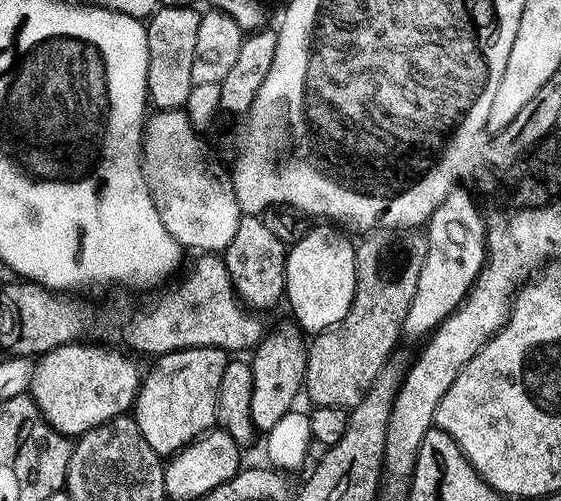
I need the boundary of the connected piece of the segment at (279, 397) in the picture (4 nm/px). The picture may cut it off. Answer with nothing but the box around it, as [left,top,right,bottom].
[249,323,308,431]

